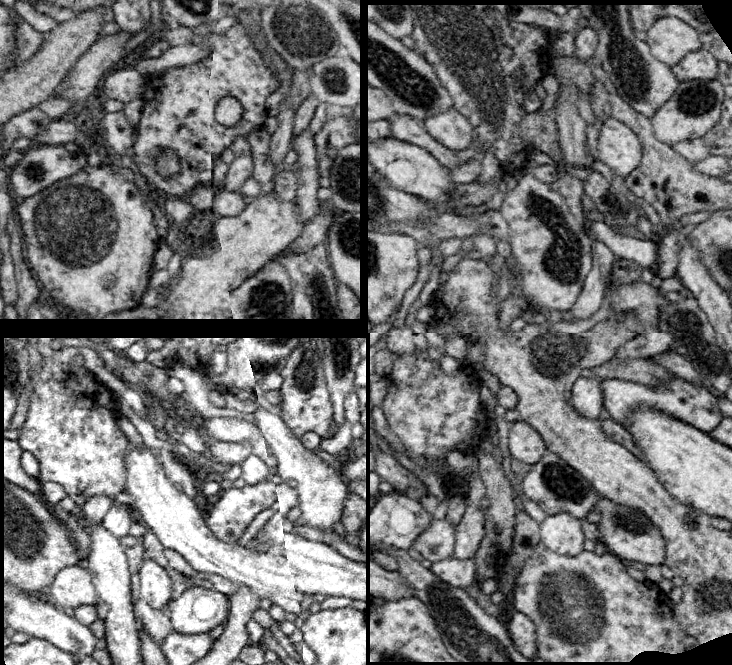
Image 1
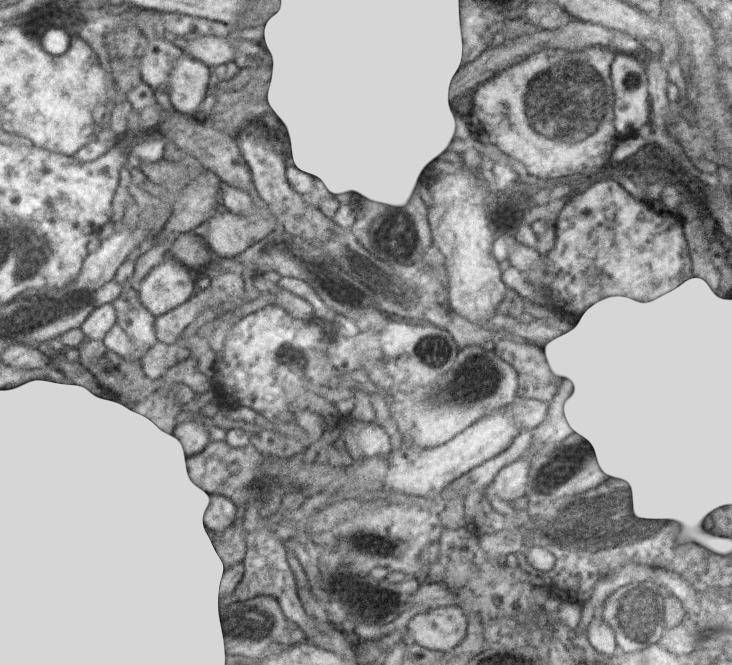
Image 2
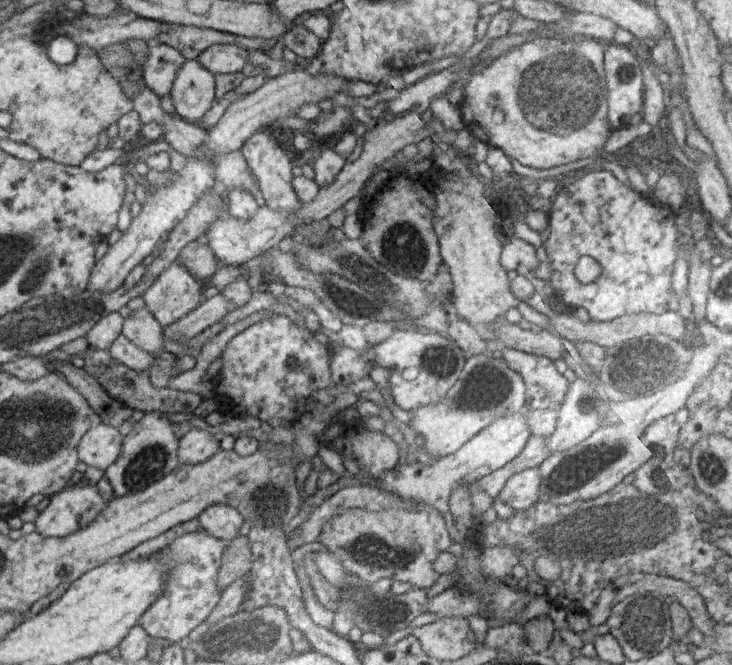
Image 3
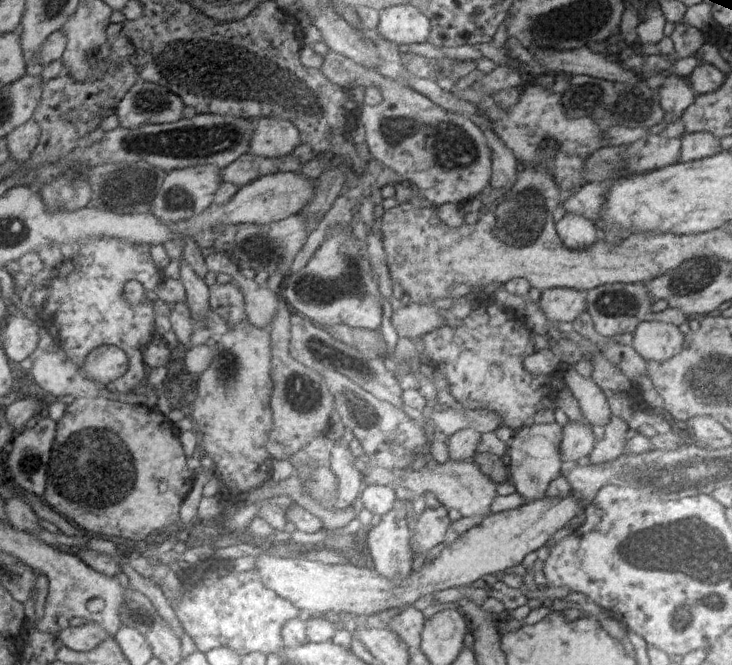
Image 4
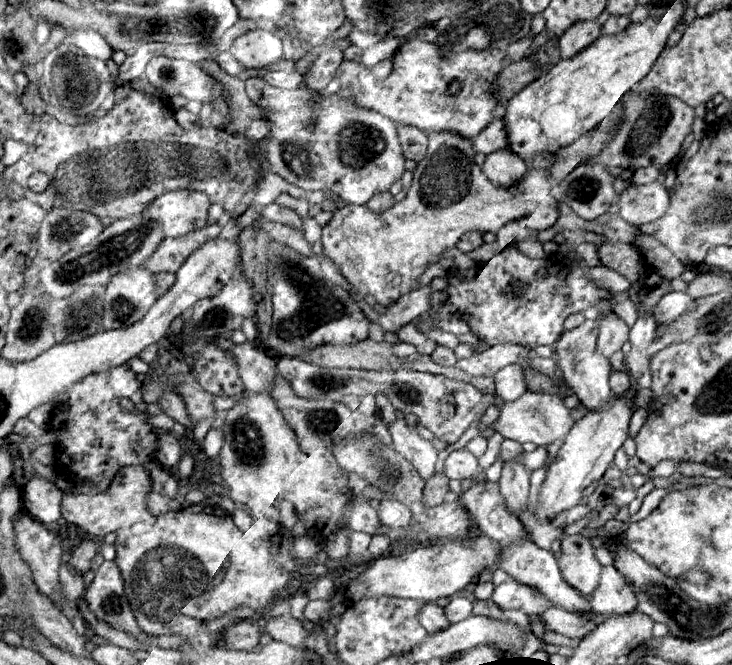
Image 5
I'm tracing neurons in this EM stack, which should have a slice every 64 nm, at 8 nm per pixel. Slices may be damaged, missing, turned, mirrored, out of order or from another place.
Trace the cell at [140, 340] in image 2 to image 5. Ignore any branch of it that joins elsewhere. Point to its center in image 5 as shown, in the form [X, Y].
[612, 332]

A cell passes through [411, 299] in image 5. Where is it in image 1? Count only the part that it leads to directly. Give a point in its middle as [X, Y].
[403, 334]

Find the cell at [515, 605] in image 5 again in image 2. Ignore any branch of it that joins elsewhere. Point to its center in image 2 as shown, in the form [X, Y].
[212, 52]

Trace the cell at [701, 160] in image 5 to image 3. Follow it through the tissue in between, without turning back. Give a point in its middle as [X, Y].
[21, 439]

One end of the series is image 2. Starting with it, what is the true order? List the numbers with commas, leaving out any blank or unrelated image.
2, 3, 1, 4, 5

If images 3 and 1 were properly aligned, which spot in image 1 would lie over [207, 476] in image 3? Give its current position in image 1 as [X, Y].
[553, 424]

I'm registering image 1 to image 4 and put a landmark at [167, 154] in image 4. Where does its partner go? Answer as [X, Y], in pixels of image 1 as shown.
[355, 39]

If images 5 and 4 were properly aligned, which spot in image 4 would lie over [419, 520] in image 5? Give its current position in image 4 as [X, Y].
[319, 532]

